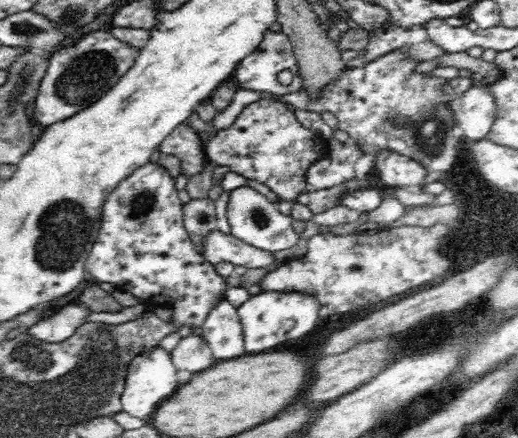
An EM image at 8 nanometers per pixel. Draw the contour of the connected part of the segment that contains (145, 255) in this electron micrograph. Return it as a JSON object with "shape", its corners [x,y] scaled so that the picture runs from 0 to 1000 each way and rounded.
{"shape":[[[292,368],[234,413],[208,443],[195,475],[195,516],[164,587],[162,614],[195,651],[245,662],[272,685],[280,683],[280,689],[332,708],[330,731],[342,747],[361,744],[375,753],[392,735],[403,705],[419,687],[434,683],[438,644],[415,621],[411,603],[403,603],[390,578],[376,571],[355,518],[353,466],[342,450],[344,436],[326,395]]]}

